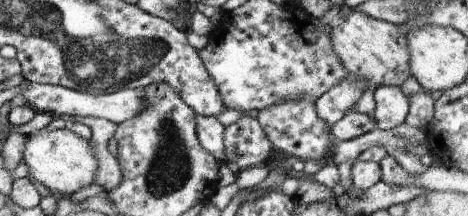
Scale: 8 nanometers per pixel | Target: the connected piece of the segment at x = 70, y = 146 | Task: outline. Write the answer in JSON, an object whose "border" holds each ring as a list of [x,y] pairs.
{"border":[[[71,130],[46,131],[28,135],[23,160],[28,164],[29,175],[37,179],[52,194],[61,200],[69,198],[79,189],[84,189],[94,183],[98,159],[90,145],[90,139],[85,139]]]}

